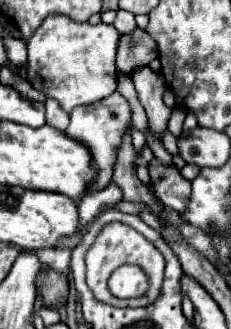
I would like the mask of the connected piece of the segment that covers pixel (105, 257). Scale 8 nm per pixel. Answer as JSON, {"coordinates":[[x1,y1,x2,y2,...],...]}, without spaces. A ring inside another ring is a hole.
{"coordinates":[[109,223,107,227,101,229,95,243,89,247,89,251,85,255,85,265,87,265,87,285,93,291,95,299,103,301,107,305,113,305,113,307,145,307,145,305,149,305,157,299,157,295,161,291,161,285,163,285,163,267,165,267,163,255,151,243,147,243,143,239,143,235,139,235,135,229,131,229,129,225,123,225,123,223],[123,263,141,265,147,271,147,275,151,275,151,289,143,297,119,299,111,295,111,291,107,289,109,275,117,267,121,267]]}

